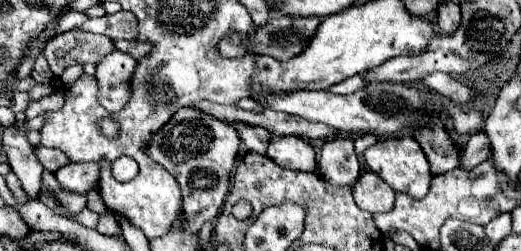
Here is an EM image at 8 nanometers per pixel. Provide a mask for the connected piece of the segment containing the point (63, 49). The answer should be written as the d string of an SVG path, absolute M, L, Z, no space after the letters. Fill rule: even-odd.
M75 28L75 30L63 32L63 34L57 34L55 38L51 38L45 44L43 54L45 54L53 74L61 76L67 66L73 66L73 64L83 66L87 62L99 64L113 50L117 50L117 48L107 36Z

